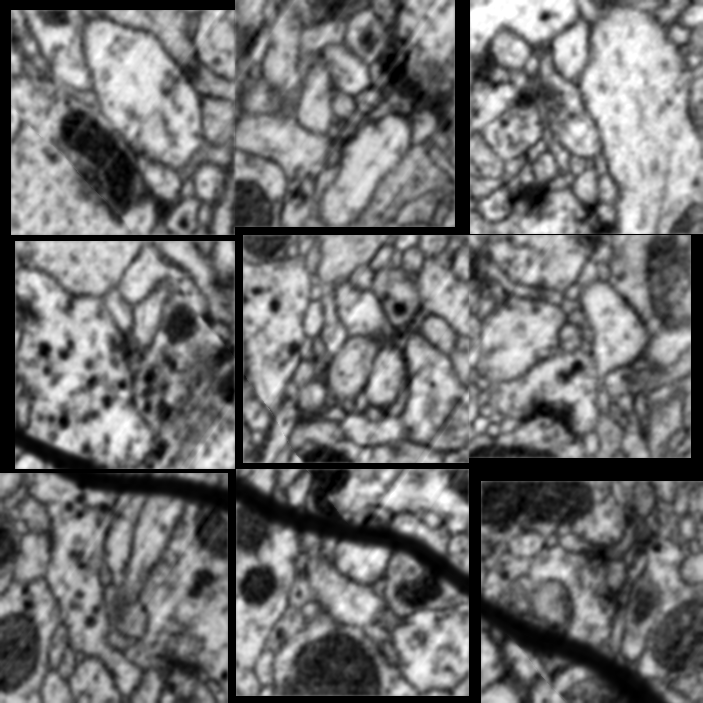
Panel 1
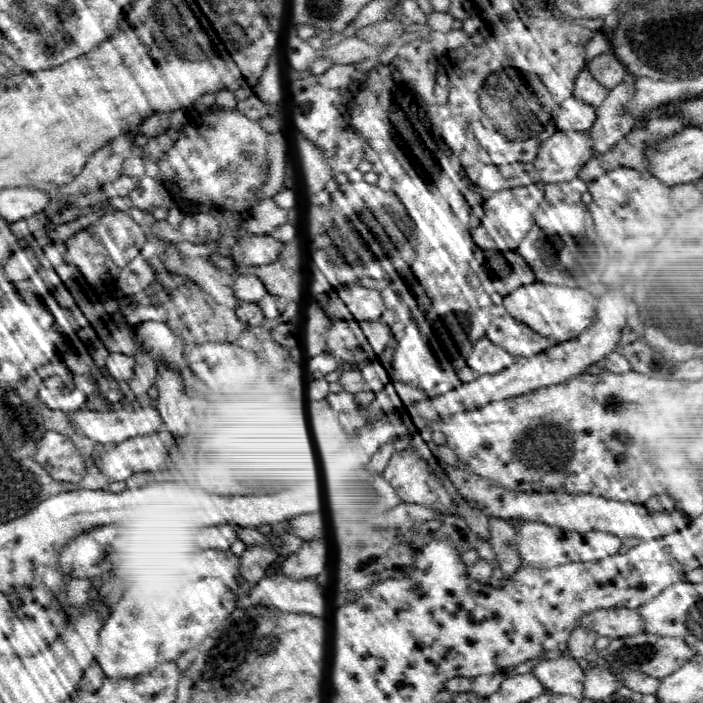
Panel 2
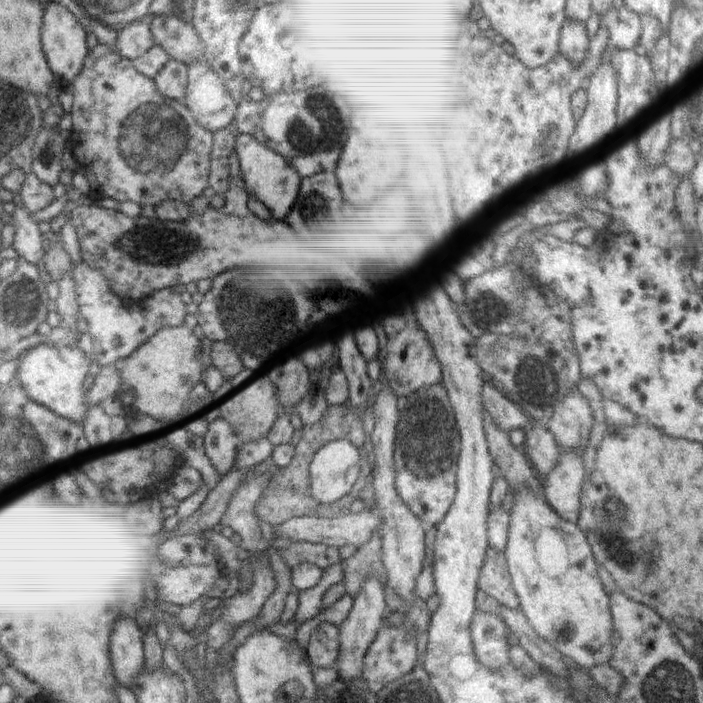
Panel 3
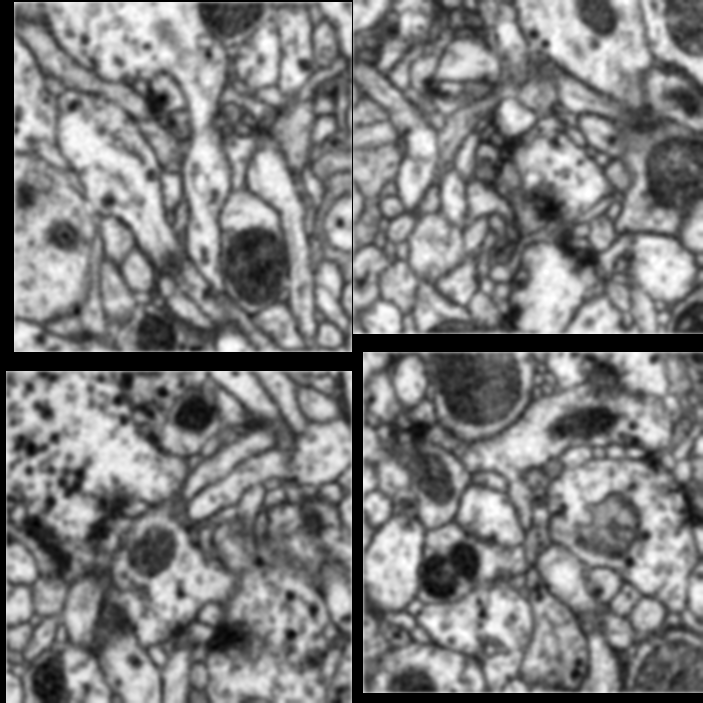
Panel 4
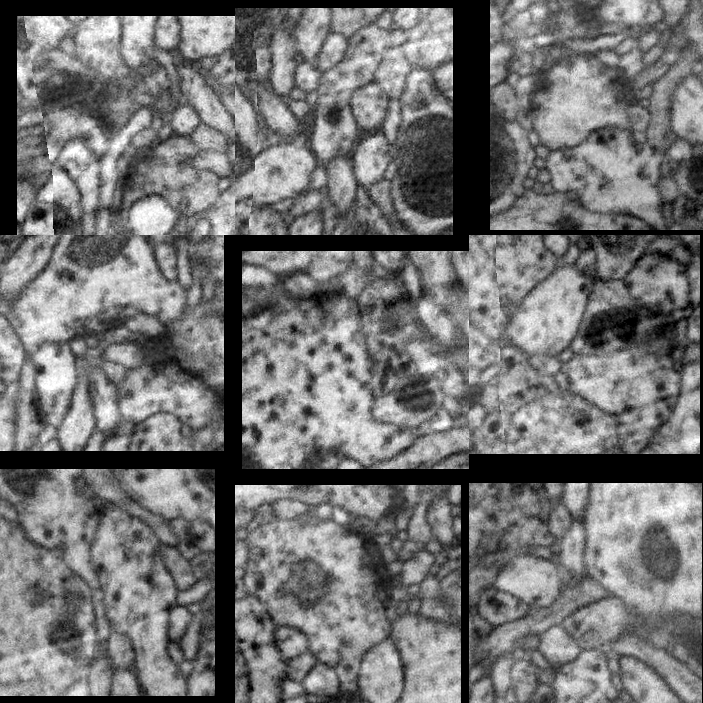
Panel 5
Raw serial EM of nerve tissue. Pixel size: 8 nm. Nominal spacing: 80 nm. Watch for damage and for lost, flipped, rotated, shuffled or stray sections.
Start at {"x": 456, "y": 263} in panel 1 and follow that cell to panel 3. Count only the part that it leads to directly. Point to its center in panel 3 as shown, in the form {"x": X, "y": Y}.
{"x": 220, "y": 442}

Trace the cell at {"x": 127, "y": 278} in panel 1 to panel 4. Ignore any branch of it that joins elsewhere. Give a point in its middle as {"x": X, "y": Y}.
{"x": 118, "y": 238}

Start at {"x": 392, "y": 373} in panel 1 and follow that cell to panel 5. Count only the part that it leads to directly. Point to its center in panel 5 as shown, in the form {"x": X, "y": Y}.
{"x": 369, "y": 160}

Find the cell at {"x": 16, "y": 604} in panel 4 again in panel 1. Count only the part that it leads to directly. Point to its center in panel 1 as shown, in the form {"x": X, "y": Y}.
{"x": 6, "y": 477}

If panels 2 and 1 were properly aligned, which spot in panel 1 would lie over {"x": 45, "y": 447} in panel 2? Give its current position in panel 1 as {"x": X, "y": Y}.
{"x": 312, "y": 4}

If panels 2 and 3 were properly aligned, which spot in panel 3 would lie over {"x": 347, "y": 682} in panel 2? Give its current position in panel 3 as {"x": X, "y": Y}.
{"x": 670, "y": 387}

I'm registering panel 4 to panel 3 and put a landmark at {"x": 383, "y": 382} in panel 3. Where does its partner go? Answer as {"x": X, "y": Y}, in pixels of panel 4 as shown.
{"x": 306, "y": 303}

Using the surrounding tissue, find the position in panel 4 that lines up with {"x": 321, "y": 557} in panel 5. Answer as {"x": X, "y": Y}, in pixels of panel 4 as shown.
{"x": 619, "y": 492}

